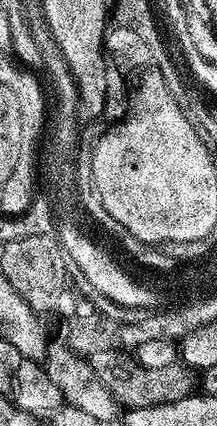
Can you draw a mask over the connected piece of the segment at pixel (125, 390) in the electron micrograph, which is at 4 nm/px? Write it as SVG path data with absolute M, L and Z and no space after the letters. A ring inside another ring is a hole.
M113 348L95 352L90 361L94 372L98 372L98 380L102 380L106 388L110 388L117 403L124 408L170 404L174 400L189 398L197 389L197 375L189 367L177 364L170 368L146 368L127 349Z

